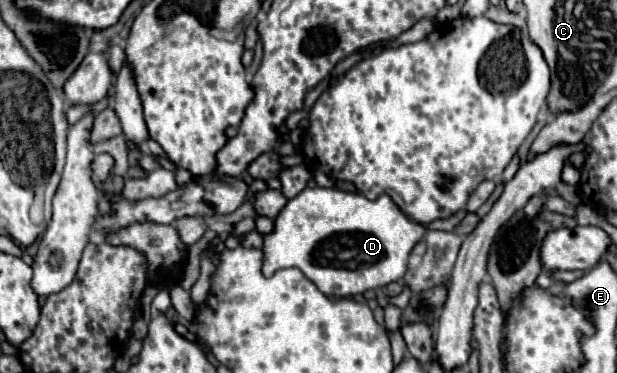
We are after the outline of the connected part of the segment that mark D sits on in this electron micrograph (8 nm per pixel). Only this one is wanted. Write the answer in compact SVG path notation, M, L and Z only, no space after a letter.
M305 188L299 196L287 202L275 218L275 230L265 236L263 272L265 276L271 276L281 268L299 268L327 296L355 296L401 280L407 272L407 258L425 232L425 226L411 220L389 196L367 200L363 194L341 192L335 188Z

